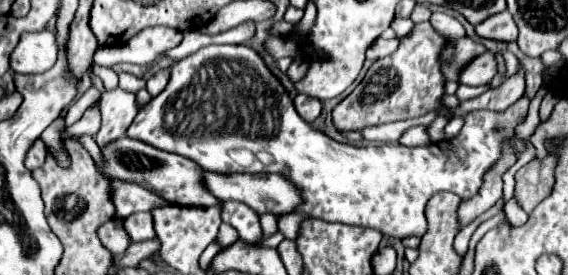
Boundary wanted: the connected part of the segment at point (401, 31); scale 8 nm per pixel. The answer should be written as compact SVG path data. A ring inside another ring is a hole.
M394 18L390 26L394 28L396 36L398 36L398 38L402 38L402 36L406 36L406 34L410 34L410 32L412 32L414 22L412 22L410 18Z

